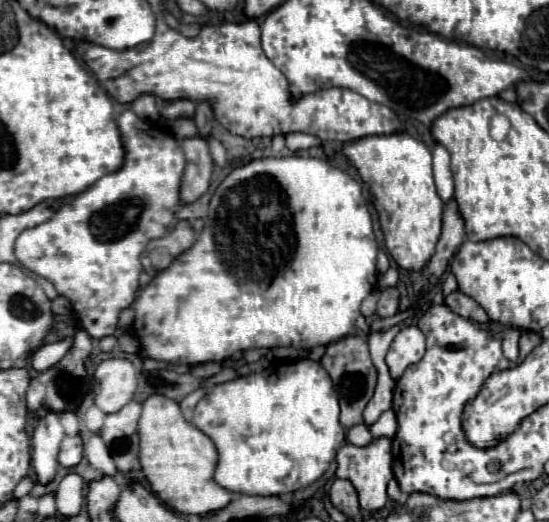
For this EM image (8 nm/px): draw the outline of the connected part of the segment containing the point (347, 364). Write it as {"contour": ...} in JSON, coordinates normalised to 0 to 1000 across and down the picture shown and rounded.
{"contour":[[[630,644],[608,659],[597,659],[590,682],[583,686],[583,697],[590,701],[590,709],[601,716],[605,732],[608,732],[608,743],[612,743],[612,755],[619,766],[619,808],[623,808],[623,816],[638,820],[638,816],[659,812],[659,785],[667,782],[670,766],[681,755],[685,724],[689,724],[689,713],[674,690],[667,651],[659,651],[656,644]]]}

